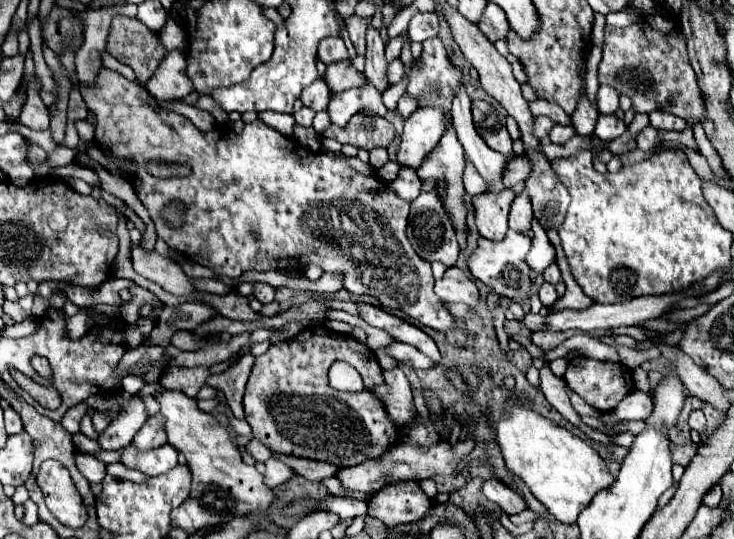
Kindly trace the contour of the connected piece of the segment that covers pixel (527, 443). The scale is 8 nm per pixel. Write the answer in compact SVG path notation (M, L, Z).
M523 403L503 407L495 435L507 467L521 477L549 513L563 523L575 523L579 511L591 503L595 493L613 483L605 461L589 443Z

